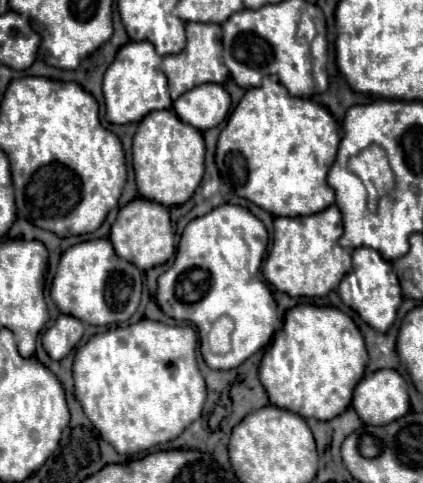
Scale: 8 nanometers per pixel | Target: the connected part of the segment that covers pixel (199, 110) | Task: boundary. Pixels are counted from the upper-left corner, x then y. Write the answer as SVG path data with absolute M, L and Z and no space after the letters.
M202 84L180 96L172 108L176 116L180 116L180 120L184 120L186 124L192 124L196 130L208 130L226 120L230 110L230 94L220 84Z

